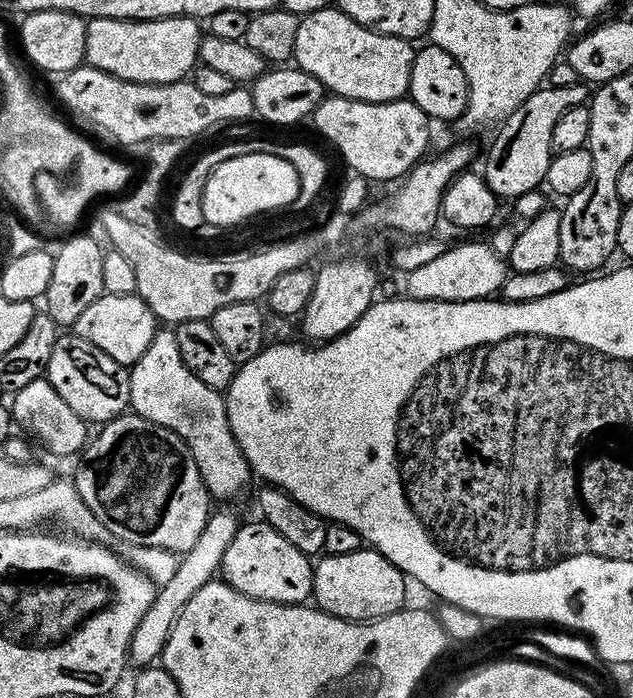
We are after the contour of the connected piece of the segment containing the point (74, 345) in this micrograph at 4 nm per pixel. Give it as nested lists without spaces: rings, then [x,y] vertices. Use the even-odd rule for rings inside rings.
[[[57,335],[54,348],[50,350],[46,378],[54,390],[62,394],[66,406],[70,406],[70,410],[74,410],[74,414],[86,422],[92,423],[93,420],[94,423],[103,425],[117,419],[129,407],[125,369],[81,336]]]

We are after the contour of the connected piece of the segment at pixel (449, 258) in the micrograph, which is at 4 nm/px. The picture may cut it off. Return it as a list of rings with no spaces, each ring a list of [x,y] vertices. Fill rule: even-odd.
[[[487,243],[460,244],[457,248],[448,246],[434,258],[434,262],[426,262],[426,266],[418,266],[418,270],[407,273],[407,295],[413,300],[483,300],[503,289],[505,275],[505,261],[496,256]]]

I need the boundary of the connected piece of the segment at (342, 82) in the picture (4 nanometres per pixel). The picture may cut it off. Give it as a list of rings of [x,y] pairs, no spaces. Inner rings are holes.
[[[329,6],[300,16],[300,25],[293,36],[291,59],[295,67],[309,72],[329,93],[344,96],[347,100],[385,104],[388,100],[399,100],[407,93],[414,55],[412,47],[409,41],[401,40],[398,36],[387,36],[381,32],[373,32],[371,28],[363,28],[361,24],[347,19],[339,8]]]

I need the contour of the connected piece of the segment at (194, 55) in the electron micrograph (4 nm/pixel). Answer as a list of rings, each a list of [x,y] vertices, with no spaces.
[[[188,16],[161,20],[89,19],[84,30],[84,59],[119,80],[135,84],[173,84],[197,67],[202,24]]]

